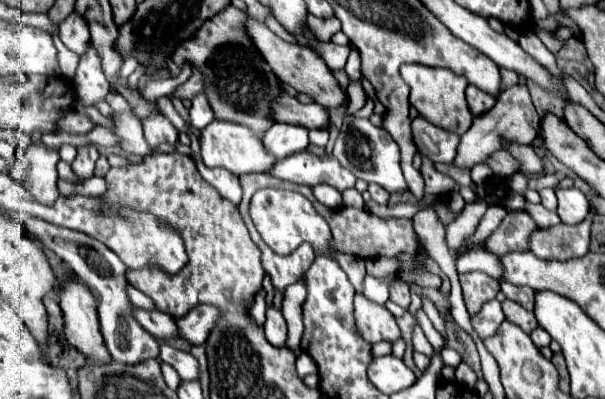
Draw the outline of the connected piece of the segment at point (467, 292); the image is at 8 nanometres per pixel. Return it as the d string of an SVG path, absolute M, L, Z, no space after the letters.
M463 273L459 275L461 289L463 289L463 299L467 311L473 315L481 309L481 305L489 299L493 299L499 291L499 281L485 273Z

